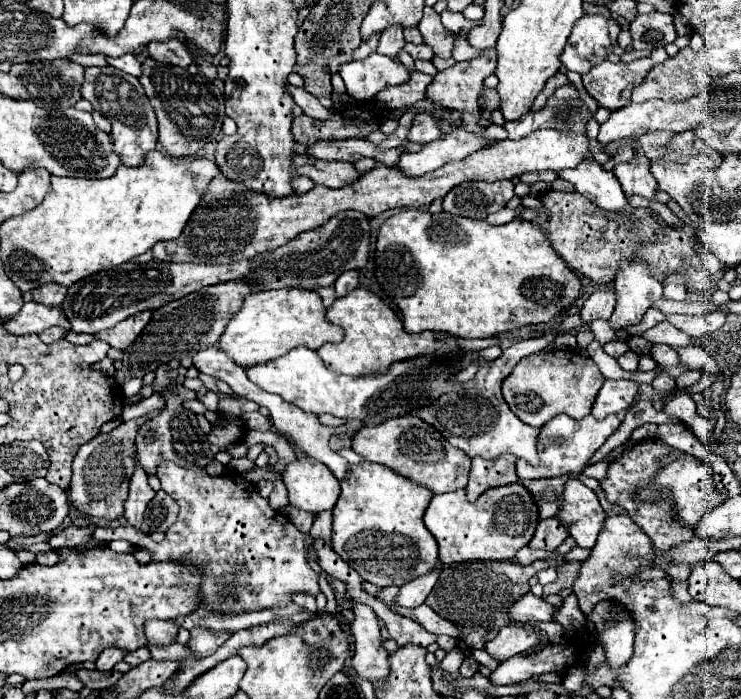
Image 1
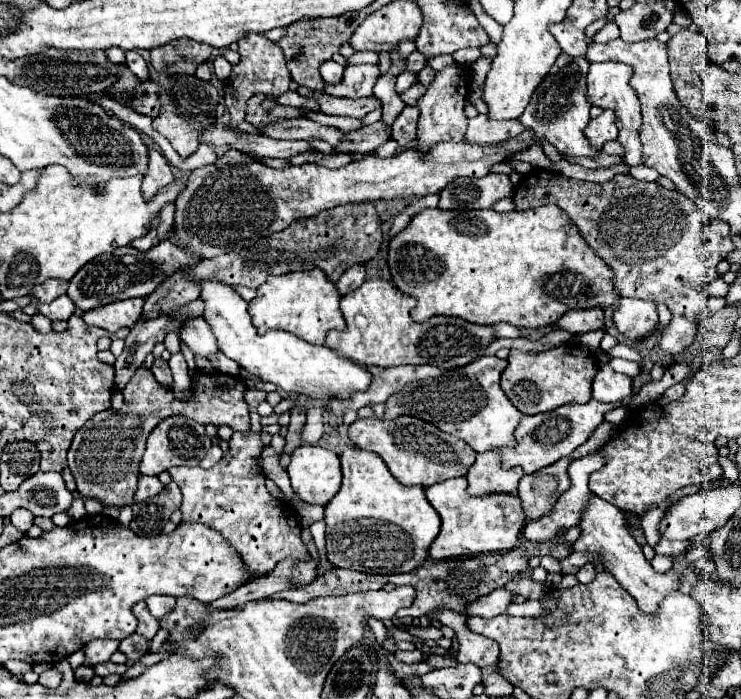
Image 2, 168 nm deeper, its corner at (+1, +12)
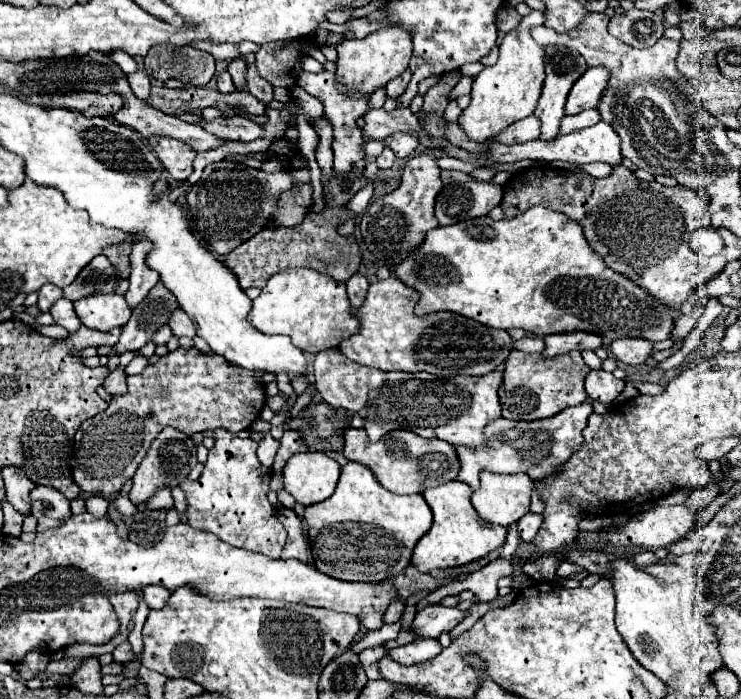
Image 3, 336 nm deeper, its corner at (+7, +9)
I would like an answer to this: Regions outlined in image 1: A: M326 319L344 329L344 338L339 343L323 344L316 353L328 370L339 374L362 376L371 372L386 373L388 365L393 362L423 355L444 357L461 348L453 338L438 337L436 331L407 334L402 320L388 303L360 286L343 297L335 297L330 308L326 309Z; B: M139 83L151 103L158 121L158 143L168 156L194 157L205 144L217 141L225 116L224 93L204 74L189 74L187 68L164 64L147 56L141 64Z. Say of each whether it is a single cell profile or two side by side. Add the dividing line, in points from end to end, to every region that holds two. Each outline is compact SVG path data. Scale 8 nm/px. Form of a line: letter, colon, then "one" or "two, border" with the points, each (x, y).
A: one
B: one

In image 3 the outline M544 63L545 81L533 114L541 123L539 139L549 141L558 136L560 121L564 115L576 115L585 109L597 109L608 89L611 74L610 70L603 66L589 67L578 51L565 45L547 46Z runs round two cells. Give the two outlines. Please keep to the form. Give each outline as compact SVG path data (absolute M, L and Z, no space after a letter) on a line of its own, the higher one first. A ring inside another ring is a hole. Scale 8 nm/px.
M565 45L547 46L544 63L545 81L538 99L538 104L536 104L536 110L534 110L533 114L541 123L539 139L541 141L549 141L558 136L560 121L562 121L564 115L567 115L565 106L568 100L568 94L570 94L574 83L584 75L584 72L589 69L589 66L578 51L565 47Z
M589 67L568 94L565 106L567 115L576 115L585 109L597 109L604 92L608 89L610 78L610 70L606 67Z

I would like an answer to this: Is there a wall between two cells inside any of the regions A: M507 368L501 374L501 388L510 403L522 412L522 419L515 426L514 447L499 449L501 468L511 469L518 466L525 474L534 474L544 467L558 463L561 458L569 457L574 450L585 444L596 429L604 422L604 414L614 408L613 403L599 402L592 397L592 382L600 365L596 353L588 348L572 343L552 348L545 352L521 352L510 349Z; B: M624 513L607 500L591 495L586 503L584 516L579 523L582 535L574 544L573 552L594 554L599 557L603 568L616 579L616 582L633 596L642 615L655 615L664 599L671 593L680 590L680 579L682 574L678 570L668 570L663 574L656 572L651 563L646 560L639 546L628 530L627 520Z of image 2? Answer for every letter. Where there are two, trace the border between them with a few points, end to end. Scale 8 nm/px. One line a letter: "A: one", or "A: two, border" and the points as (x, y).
A: two, border (592, 399), (590, 398), (584, 403), (565, 403), (545, 412), (523, 415)
B: one

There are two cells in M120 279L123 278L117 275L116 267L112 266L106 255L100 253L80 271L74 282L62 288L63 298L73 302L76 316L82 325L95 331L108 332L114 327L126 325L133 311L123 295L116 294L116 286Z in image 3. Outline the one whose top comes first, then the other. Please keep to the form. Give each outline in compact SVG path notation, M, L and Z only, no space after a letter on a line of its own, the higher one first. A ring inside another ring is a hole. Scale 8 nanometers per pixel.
M100 253L80 271L74 282L62 288L63 298L75 302L91 295L113 294L120 279L123 278L117 275L116 267Z
M116 293L84 297L73 306L82 325L102 332L126 325L133 311L123 295Z

